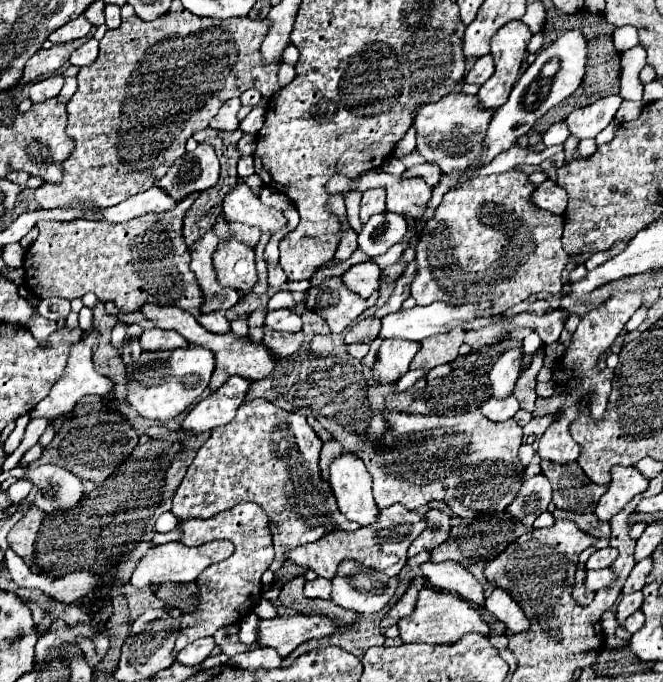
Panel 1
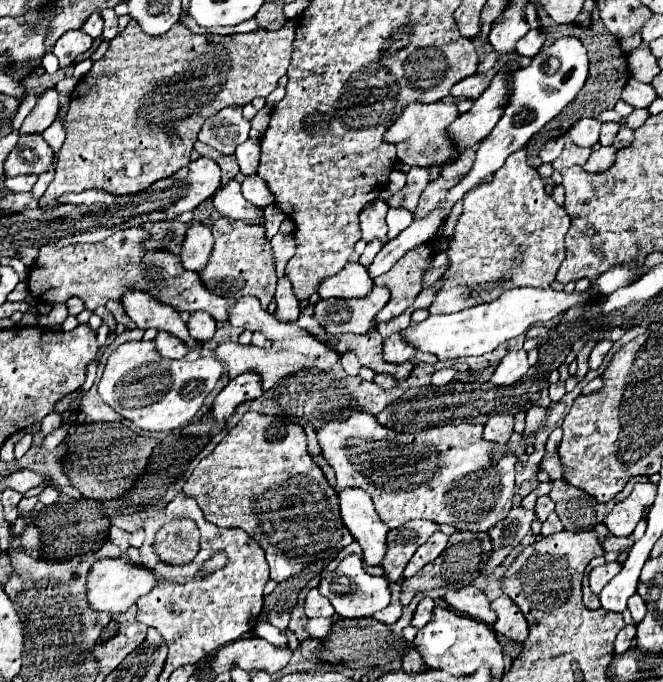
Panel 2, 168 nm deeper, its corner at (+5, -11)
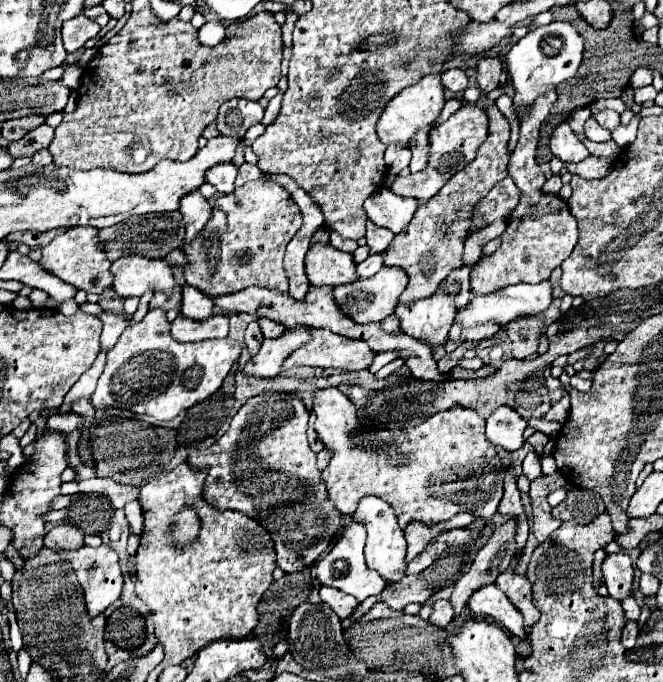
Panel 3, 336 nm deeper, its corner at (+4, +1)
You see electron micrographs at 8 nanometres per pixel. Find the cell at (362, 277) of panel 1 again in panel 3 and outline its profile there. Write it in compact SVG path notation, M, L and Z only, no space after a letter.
M316 242L306 254L306 276L312 286L340 286L358 278L352 254L322 242Z

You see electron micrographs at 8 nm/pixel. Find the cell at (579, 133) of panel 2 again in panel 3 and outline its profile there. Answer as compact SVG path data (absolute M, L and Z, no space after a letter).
M588 118L584 128L586 128L586 138L592 140L592 142L608 142L608 140L612 140L612 132L602 128L594 118Z

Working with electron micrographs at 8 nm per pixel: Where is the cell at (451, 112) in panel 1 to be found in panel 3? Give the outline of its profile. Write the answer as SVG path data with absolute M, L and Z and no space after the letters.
M424 76L422 80L418 80L416 84L406 86L402 92L398 92L398 96L394 96L390 100L390 104L384 108L380 120L378 120L378 138L384 144L392 144L392 142L400 142L400 144L408 144L410 136L428 124L434 124L434 120L438 118L440 110L444 108L444 88L440 84L440 76Z

